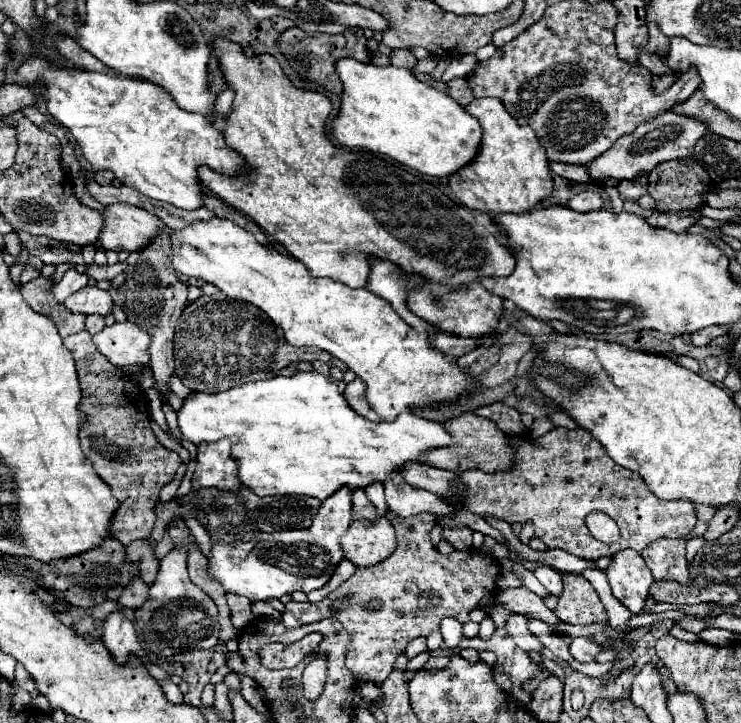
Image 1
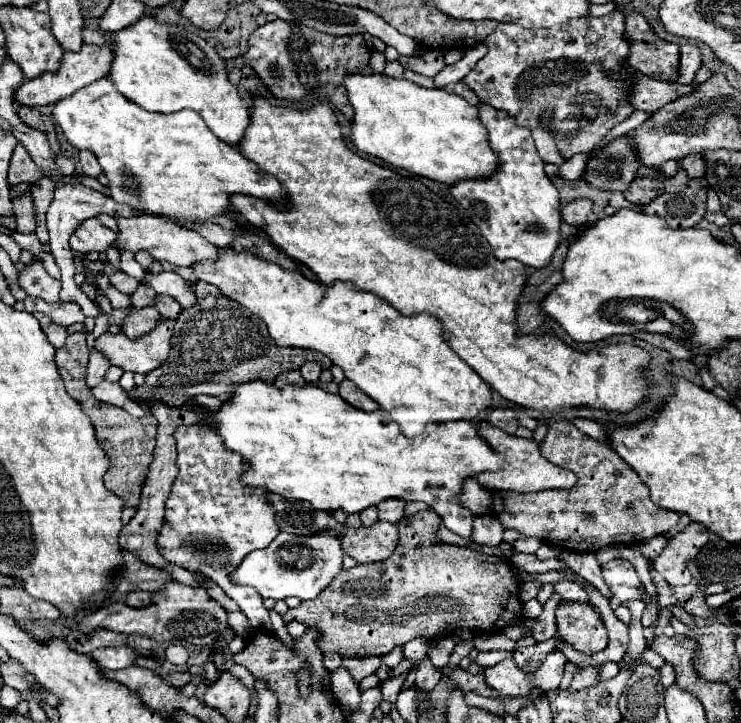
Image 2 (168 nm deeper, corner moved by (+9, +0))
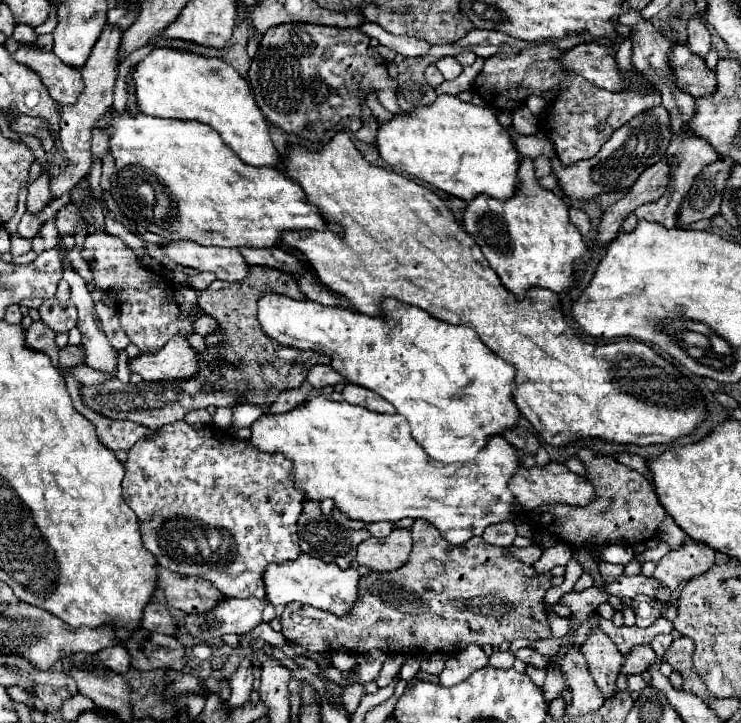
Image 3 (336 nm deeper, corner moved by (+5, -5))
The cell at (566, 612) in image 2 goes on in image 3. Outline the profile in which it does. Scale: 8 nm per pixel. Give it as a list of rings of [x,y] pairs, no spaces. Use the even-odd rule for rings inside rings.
[[[593,631],[579,649],[587,659],[589,671],[597,687],[601,689],[603,697],[605,699],[613,697],[613,693],[617,693],[615,681],[621,673],[621,665],[625,657],[619,653],[619,649],[613,645],[613,641],[603,631]]]

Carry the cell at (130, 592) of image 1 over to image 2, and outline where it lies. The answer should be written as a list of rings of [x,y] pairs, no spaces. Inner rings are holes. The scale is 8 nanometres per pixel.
[[[139,590],[139,592],[127,594],[125,604],[127,604],[127,606],[133,606],[133,608],[141,608],[141,606],[147,606],[149,600],[151,600],[151,592],[141,592],[141,590]]]

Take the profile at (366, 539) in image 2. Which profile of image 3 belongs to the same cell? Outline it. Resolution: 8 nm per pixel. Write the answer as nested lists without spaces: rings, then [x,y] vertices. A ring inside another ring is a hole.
[[[395,529],[385,539],[369,537],[357,549],[355,561],[373,571],[395,571],[401,569],[411,553],[413,539],[409,529]]]

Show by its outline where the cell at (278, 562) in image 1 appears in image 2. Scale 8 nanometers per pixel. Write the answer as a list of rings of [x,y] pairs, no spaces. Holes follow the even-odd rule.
[[[325,528],[311,536],[293,536],[287,532],[279,532],[267,548],[253,550],[249,556],[245,556],[243,564],[239,564],[229,574],[229,578],[237,586],[253,586],[261,594],[261,598],[279,600],[297,596],[301,600],[313,600],[343,570],[341,560],[343,550],[333,528]]]

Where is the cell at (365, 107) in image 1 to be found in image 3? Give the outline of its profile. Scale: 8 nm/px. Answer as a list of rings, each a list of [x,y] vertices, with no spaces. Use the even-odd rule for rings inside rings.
[[[439,95],[433,105],[417,107],[407,115],[399,113],[389,123],[379,125],[377,149],[395,171],[427,181],[463,201],[477,195],[507,201],[519,185],[519,151],[513,147],[509,131],[497,121],[495,111],[463,103],[453,95]]]

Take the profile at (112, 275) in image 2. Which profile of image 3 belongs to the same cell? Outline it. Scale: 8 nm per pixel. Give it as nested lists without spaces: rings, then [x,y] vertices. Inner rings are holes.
[[[199,317],[195,322],[195,333],[207,337],[211,333],[219,333],[221,327],[217,327],[217,321],[213,317]]]

